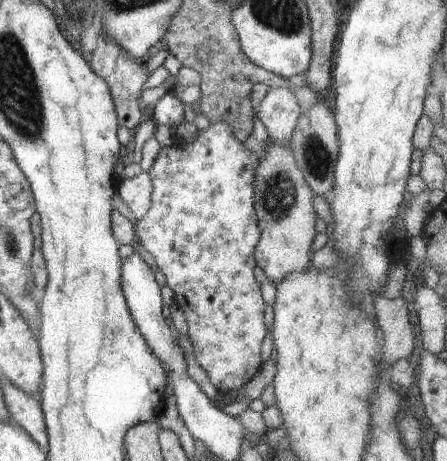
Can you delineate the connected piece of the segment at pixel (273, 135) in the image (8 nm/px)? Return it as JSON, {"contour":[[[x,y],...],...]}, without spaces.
{"contour":[[[270,87],[268,94],[256,110],[272,142],[291,144],[294,128],[302,112],[291,90]]]}

